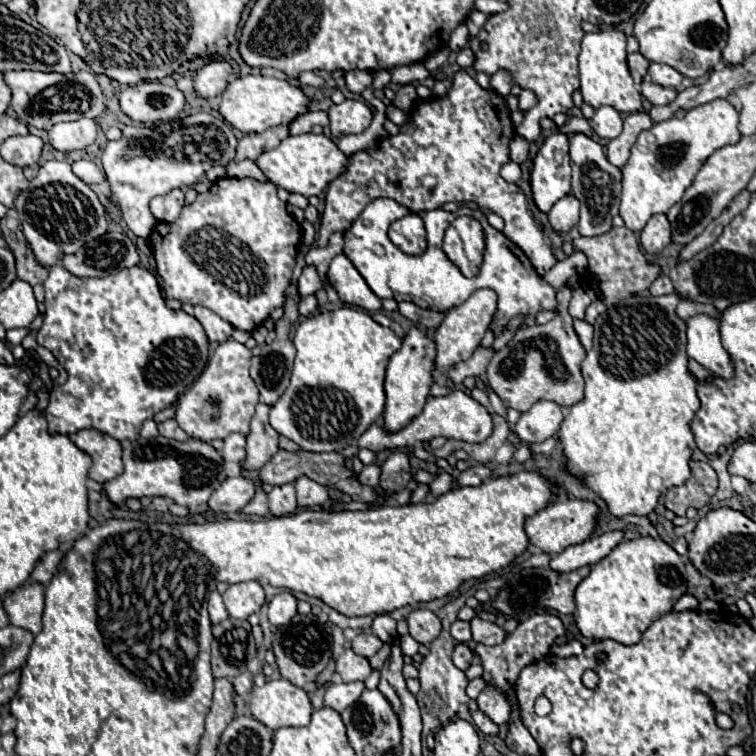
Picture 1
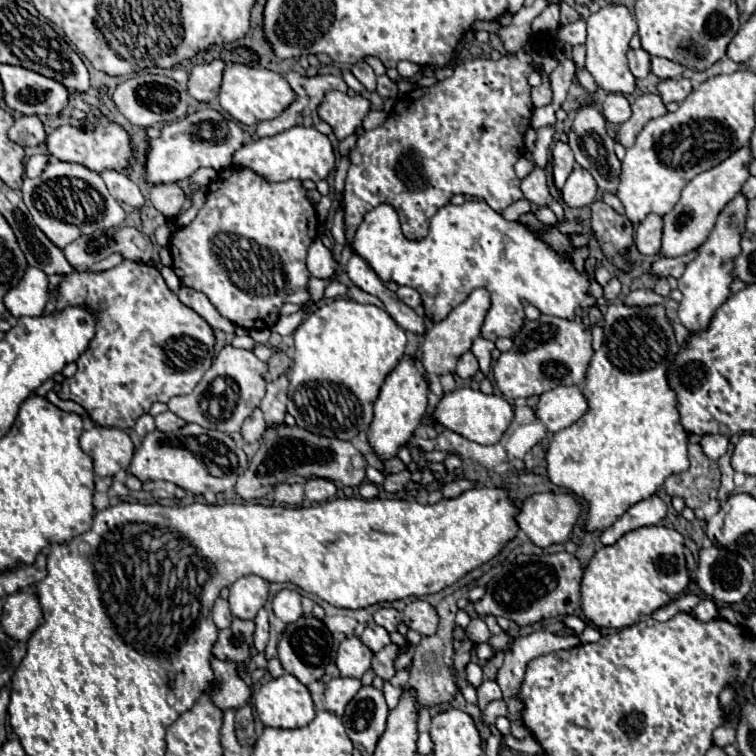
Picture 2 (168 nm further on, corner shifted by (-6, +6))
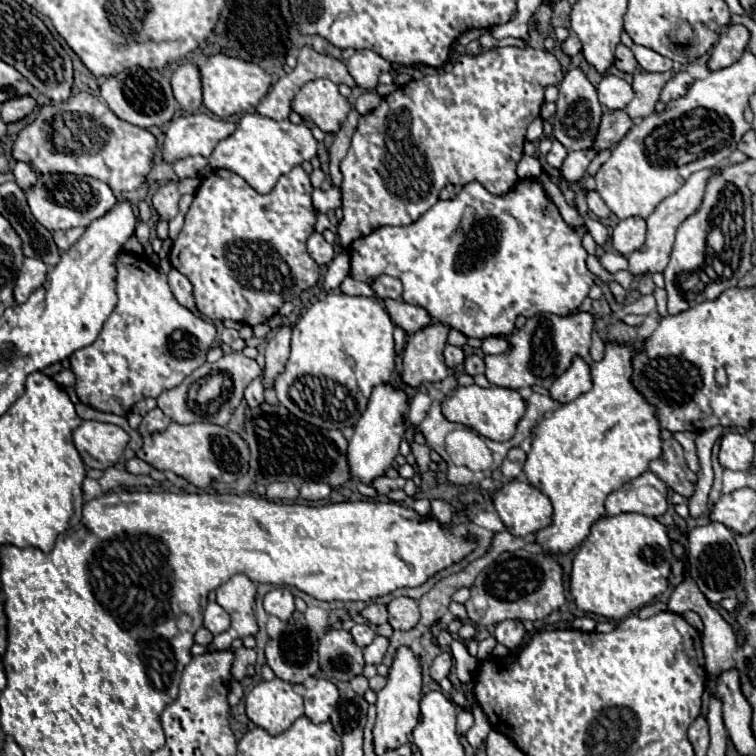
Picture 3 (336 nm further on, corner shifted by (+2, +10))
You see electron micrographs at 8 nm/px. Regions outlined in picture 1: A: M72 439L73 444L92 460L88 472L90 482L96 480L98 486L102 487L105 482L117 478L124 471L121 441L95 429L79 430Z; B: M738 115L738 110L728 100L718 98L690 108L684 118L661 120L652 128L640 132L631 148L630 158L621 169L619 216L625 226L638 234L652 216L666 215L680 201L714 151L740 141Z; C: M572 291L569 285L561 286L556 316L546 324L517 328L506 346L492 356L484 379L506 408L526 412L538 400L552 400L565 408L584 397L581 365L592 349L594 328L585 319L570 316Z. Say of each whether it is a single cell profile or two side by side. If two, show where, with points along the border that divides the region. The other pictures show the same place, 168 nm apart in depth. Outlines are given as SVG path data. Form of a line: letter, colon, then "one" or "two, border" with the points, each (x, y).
A: one
B: one
C: two, border (573, 319), (572, 325), (575, 334), (586, 351)

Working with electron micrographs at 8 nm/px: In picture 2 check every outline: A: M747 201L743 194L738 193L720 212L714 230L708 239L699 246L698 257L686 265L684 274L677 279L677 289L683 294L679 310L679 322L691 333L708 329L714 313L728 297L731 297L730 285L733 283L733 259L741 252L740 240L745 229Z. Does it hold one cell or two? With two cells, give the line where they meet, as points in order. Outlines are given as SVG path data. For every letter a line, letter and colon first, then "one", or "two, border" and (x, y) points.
A: one

